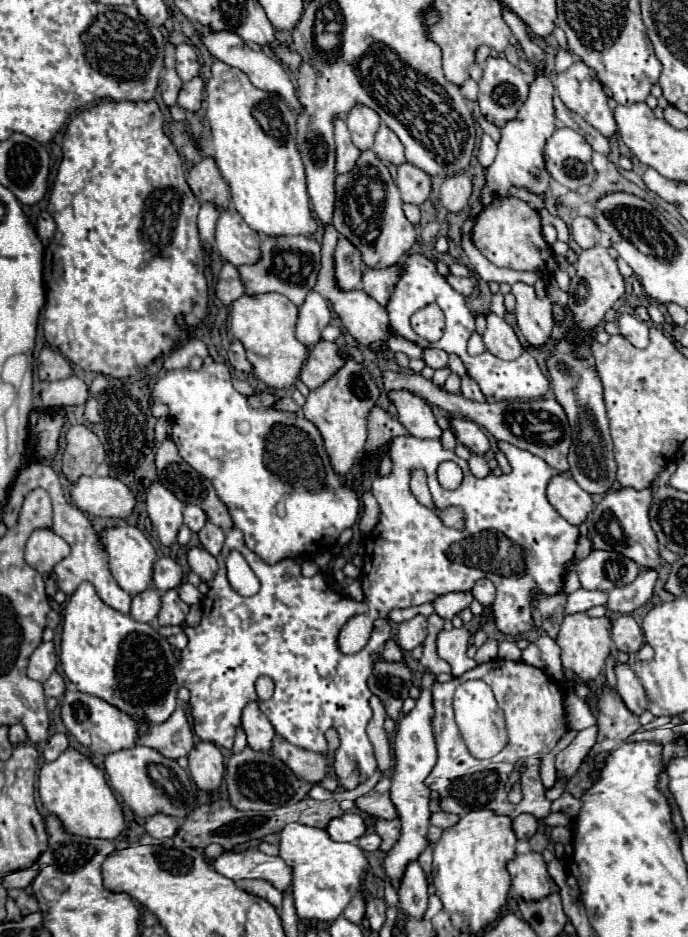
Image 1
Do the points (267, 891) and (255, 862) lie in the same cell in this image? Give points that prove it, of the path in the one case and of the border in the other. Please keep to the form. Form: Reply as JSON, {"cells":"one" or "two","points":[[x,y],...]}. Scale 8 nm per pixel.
{"cells":"two","points":[[235,882],[240,879],[264,880],[272,883],[276,889],[283,892]]}

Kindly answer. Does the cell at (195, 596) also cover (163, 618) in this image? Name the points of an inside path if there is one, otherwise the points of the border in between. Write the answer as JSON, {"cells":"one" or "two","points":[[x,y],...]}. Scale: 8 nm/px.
{"cells":"two","points":[[176,589],[178,595],[180,596],[180,599],[190,606]]}

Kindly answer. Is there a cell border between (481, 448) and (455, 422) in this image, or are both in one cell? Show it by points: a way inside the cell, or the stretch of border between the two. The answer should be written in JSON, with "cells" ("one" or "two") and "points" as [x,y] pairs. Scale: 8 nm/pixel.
{"cells":"one","points":[[481,445]]}

